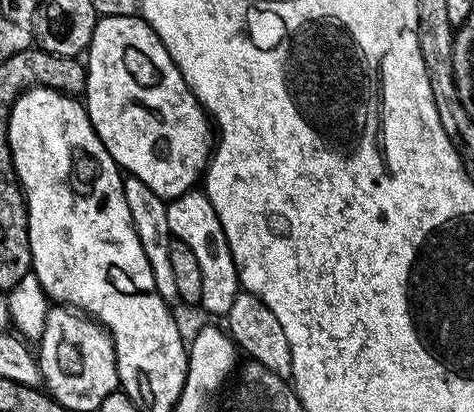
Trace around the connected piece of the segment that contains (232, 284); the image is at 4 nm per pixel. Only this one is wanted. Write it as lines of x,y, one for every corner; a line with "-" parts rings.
191,190
167,203
168,228
172,234
181,234
200,265
201,277
204,279
204,294
201,307
203,310
224,316
232,308
232,302
240,291
238,271
232,258
231,248
220,225
219,215
213,209
211,200
198,190

